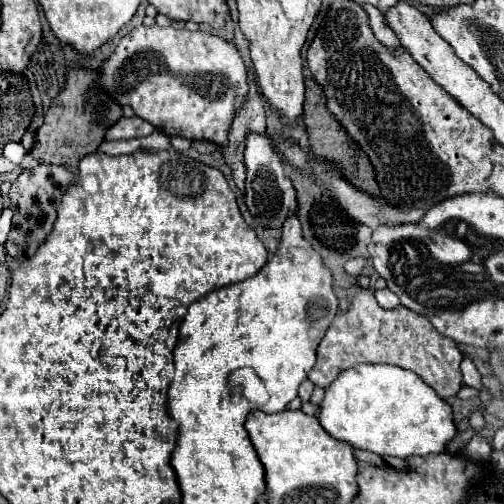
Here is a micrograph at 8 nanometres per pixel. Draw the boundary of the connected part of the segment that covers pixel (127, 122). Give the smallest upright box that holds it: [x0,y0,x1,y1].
[105,118,155,140]

